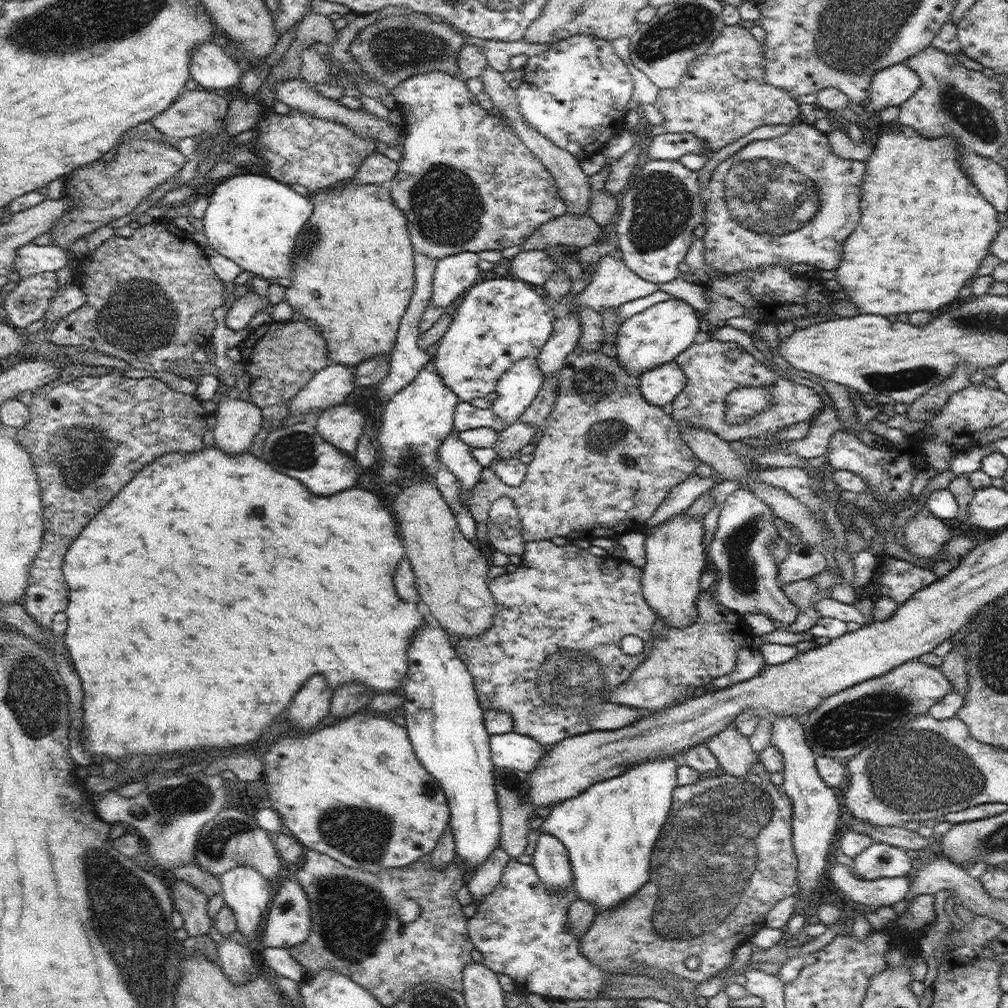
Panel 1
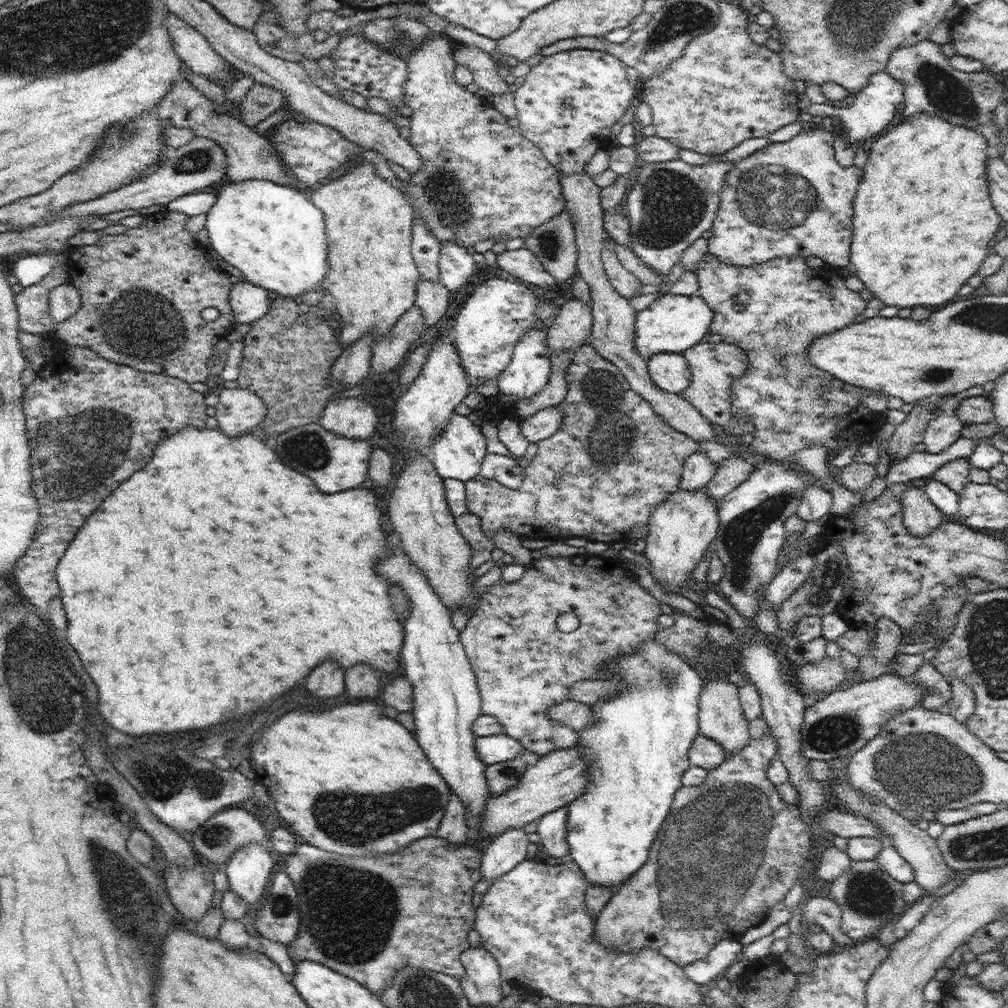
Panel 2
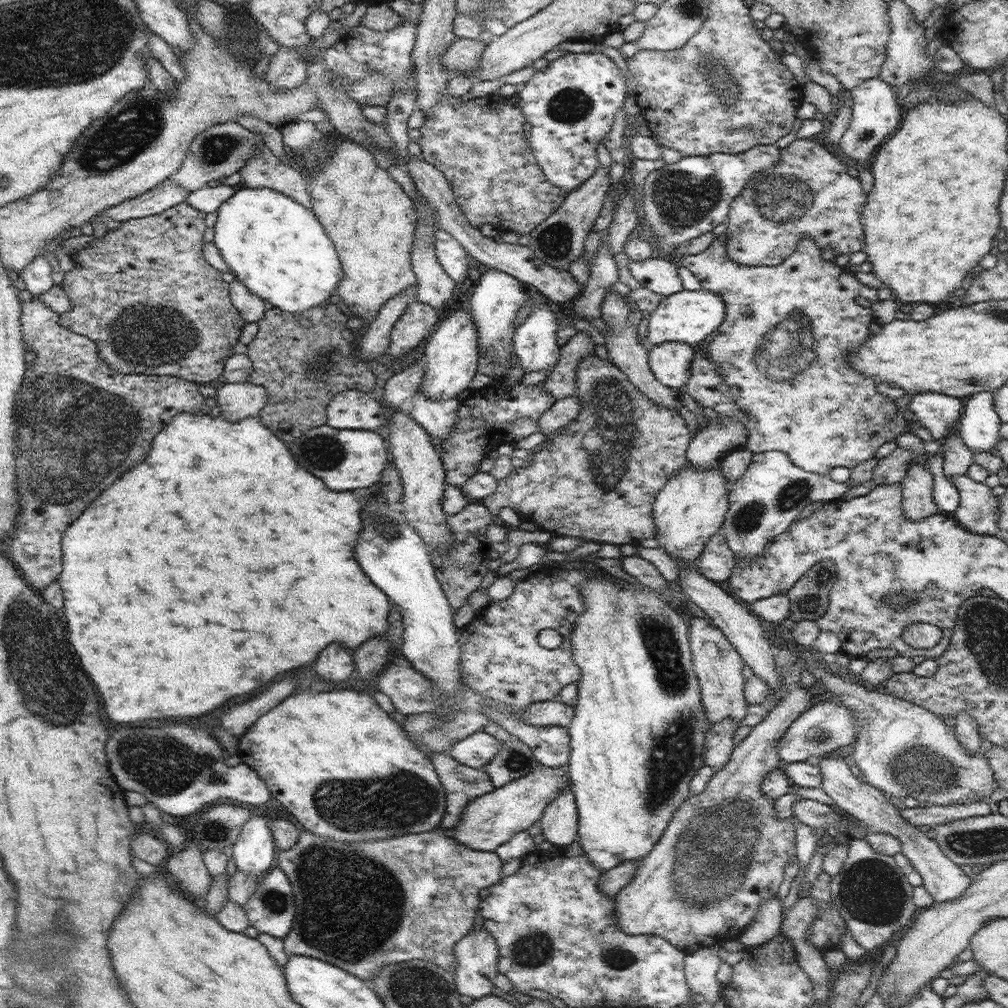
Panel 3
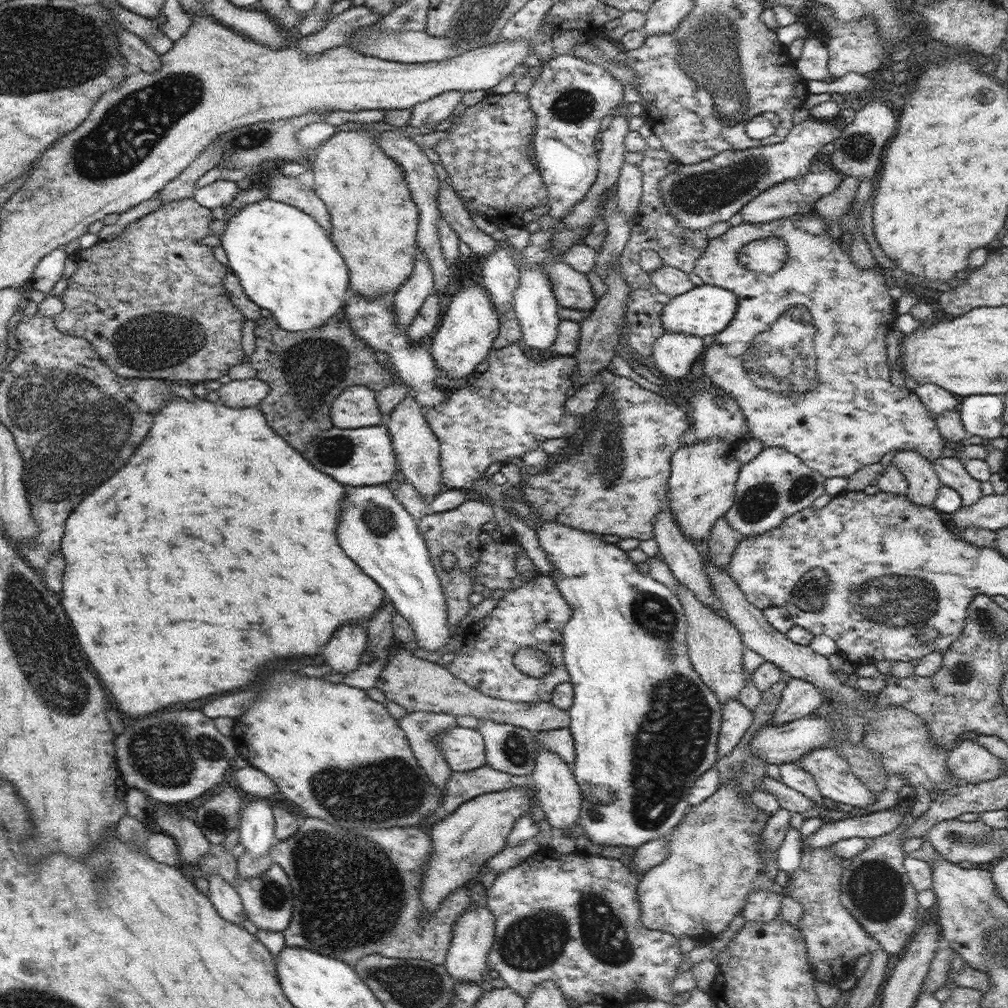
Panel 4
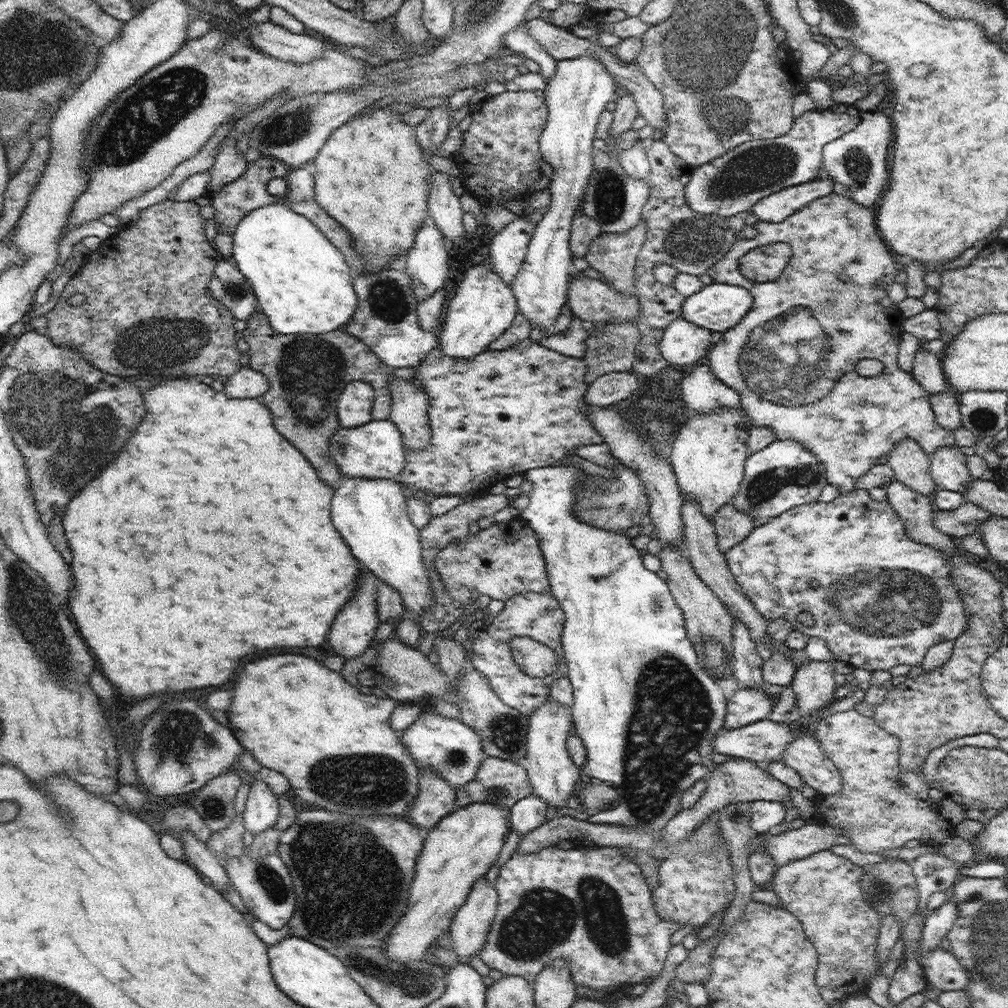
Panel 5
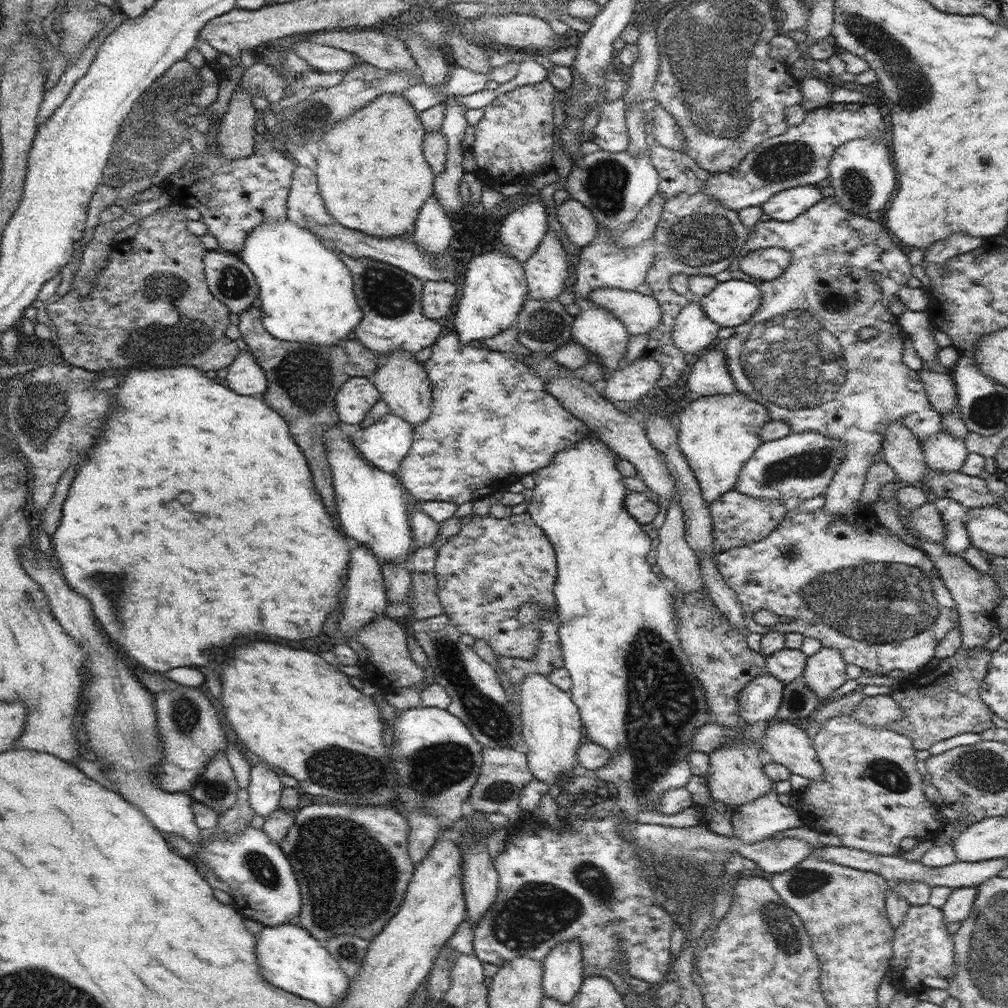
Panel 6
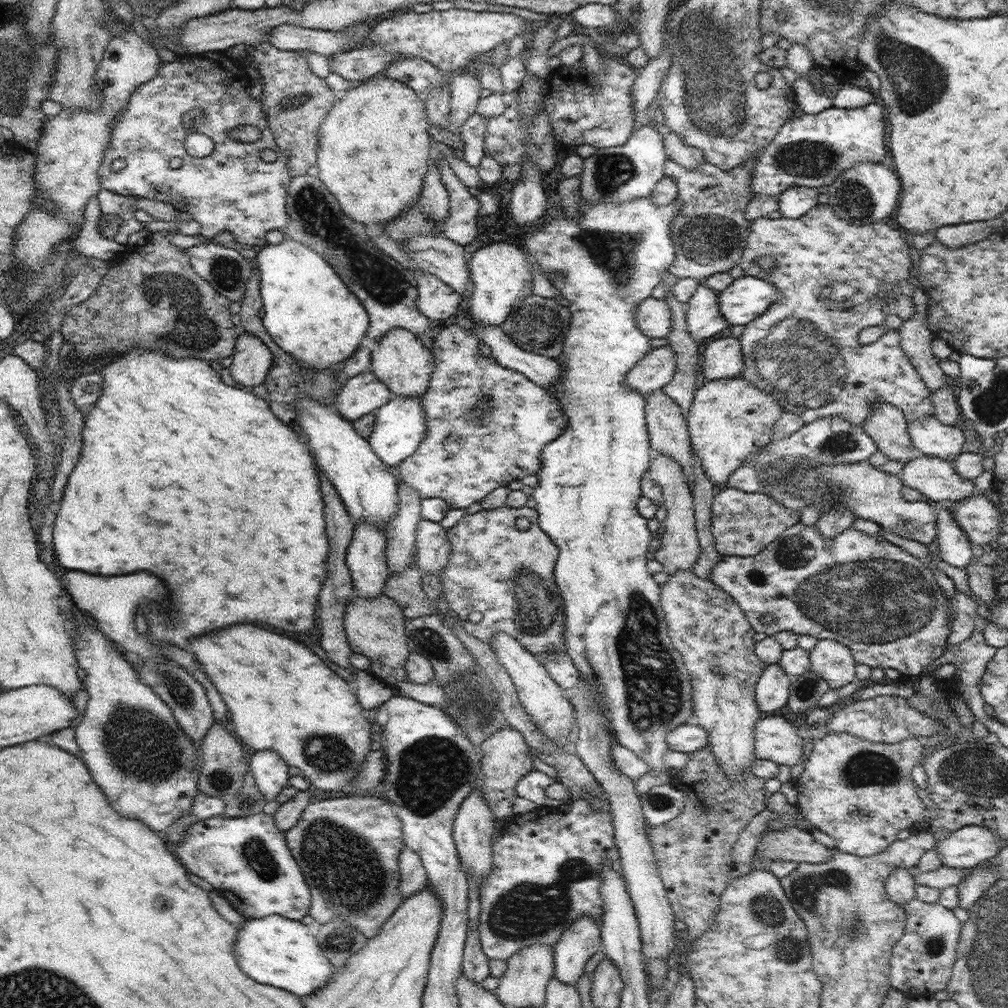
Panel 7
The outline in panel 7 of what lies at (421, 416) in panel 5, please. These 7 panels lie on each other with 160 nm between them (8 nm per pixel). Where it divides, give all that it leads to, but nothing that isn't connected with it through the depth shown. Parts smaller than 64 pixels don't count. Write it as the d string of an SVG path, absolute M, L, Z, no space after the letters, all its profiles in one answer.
M396 327L389 330L378 342L377 349L371 354L372 373L380 382L388 385L393 398L414 397L420 399L429 387L434 373L435 358L411 330Z

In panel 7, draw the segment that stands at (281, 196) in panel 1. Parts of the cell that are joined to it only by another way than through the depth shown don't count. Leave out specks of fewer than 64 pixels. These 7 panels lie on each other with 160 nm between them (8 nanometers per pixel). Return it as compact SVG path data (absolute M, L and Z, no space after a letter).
M285 237L277 246L262 246L256 257L256 268L261 281L263 325L280 348L312 371L343 365L356 352L369 329L369 315L316 251Z

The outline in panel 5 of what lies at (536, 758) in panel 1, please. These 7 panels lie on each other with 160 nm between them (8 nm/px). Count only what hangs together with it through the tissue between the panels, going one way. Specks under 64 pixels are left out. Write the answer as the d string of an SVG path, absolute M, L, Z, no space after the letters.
M427 711L424 716L402 733L404 745L418 768L431 768L438 777L446 780L452 789L460 789L475 777L481 763L485 760L484 746L480 736L463 724L461 720L444 718L437 712Z

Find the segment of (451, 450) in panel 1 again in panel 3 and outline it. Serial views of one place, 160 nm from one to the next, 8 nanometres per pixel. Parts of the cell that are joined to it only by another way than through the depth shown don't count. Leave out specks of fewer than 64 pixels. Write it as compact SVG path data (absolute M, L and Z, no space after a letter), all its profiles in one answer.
M419 388L413 402L411 415L422 428L426 429L427 434L431 436L432 444L438 450L443 447L445 440L457 423L457 410L461 399L435 401L427 397Z

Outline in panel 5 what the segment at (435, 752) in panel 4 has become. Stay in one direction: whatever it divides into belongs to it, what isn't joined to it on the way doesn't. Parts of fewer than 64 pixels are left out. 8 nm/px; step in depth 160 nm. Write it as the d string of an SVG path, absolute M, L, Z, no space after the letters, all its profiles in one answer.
M420 768L418 772L420 794L415 798L413 805L407 813L407 818L416 826L420 826L423 833L430 832L441 818L448 816L453 811L455 805L456 794L455 790L446 783L446 780L438 777L431 768Z

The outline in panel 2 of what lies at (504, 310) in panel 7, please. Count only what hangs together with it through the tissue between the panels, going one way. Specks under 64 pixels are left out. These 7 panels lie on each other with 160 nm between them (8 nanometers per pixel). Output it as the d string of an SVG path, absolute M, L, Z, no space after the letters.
M440 336L432 346L422 373L414 380L394 408L394 428L404 434L406 448L414 447L427 451L432 441L442 432L443 426L450 420L455 408L471 391L471 384L462 368L462 359L458 354L451 336Z

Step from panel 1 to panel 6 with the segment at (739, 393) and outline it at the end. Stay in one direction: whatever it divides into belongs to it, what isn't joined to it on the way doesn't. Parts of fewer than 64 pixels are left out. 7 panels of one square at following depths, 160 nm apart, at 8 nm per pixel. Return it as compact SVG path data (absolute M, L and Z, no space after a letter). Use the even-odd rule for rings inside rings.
M835 196L823 197L820 202L814 204L810 208L807 208L798 218L790 221L779 221L770 219L768 221L758 221L754 225L754 231L749 233L749 238L745 242L745 246L742 248L741 254L738 258L732 260L728 271L732 276L732 280L751 280L746 275L742 275L740 270L740 260L744 259L751 251L757 249L764 249L767 247L778 247L790 253L790 265L786 268L785 272L775 280L770 282L762 282L759 280L753 280L754 286L762 291L762 301L758 311L754 313L754 317L750 318L746 323L735 327L735 333L727 338L722 343L722 349L726 353L728 372L736 384L737 390L746 393L753 401L763 404L769 412L769 420L783 420L791 426L791 432L804 432L807 430L818 431L829 437L840 439L845 442L846 456L840 463L837 472L834 473L831 483L824 490L824 507L828 512L832 512L832 515L844 514L848 512L850 508L860 502L861 492L865 485L866 475L868 467L876 460L874 455L877 452L881 452L881 446L884 433L888 428L890 421L899 420L902 424L905 424L922 442L927 436L933 435L944 431L942 416L939 412L934 410L934 407L930 404L928 395L922 382L920 381L918 371L910 370L904 361L902 360L903 346L905 343L904 332L899 323L899 318L892 318L894 314L890 310L876 310L874 308L874 302L872 296L876 295L880 289L878 287L878 278L890 277L897 285L907 285L908 280L913 277L911 265L908 261L908 254L902 250L901 246L896 244L892 235L890 235L887 226L880 224L880 222L869 219L862 214L854 214L844 210L839 205L839 200ZM864 326L872 326L878 328L880 333L872 339L867 341L860 340L858 332L864 328Z

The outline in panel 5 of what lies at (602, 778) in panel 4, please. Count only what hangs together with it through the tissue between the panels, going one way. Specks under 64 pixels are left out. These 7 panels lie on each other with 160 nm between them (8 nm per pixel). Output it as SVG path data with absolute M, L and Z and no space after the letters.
M552 465L544 468L531 468L524 476L532 482L533 489L528 494L529 505L523 510L521 516L537 534L538 544L546 561L551 593L561 604L565 614L561 643L568 667L567 676L573 686L573 701L569 706L572 713L572 732L582 740L584 748L586 748L586 763L581 768L588 774L588 778L611 783L619 792L616 808L586 817L586 820L594 824L626 825L627 827L660 832L682 808L683 793L690 790L698 780L708 778L715 770L711 754L715 752L714 738L725 724L727 699L724 697L722 689L714 682L714 678L700 666L696 649L687 636L683 610L676 604L666 579L658 577L655 572L644 567L643 556L632 543L632 539L626 536L623 531L598 528L574 516L575 508L573 506L577 503L575 490L579 486L585 488L585 478L591 474L576 466Z

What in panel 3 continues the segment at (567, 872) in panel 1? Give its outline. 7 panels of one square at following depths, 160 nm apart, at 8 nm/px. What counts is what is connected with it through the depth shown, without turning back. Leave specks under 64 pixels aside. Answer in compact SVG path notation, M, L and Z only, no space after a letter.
M571 788L558 794L541 816L542 835L557 846L568 846L577 840L578 811Z

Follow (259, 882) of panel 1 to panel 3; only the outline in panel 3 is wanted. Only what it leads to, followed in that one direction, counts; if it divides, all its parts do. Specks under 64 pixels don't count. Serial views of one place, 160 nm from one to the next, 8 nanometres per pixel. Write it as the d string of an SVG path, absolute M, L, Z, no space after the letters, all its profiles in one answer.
M252 814L242 825L241 833L230 847L229 855L237 870L247 875L260 878L268 872L272 862L276 861L276 843L269 827L269 818Z

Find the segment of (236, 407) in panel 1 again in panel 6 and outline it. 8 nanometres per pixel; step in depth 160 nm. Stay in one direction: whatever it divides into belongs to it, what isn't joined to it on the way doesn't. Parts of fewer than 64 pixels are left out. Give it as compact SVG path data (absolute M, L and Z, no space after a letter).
M239 351L228 367L226 385L241 395L261 397L268 388L268 380L250 351Z

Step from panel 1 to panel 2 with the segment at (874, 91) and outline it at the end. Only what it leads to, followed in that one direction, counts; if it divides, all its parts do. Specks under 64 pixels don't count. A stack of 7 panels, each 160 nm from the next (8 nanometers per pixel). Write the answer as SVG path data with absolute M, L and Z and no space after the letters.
M882 70L870 75L869 83L861 91L858 91L855 97L856 99L849 107L832 103L814 103L806 112L822 118L838 116L842 122L844 134L848 136L848 142L855 147L864 143L867 138L885 132L896 114L898 104L904 100L904 86L897 78L890 76L886 70Z

